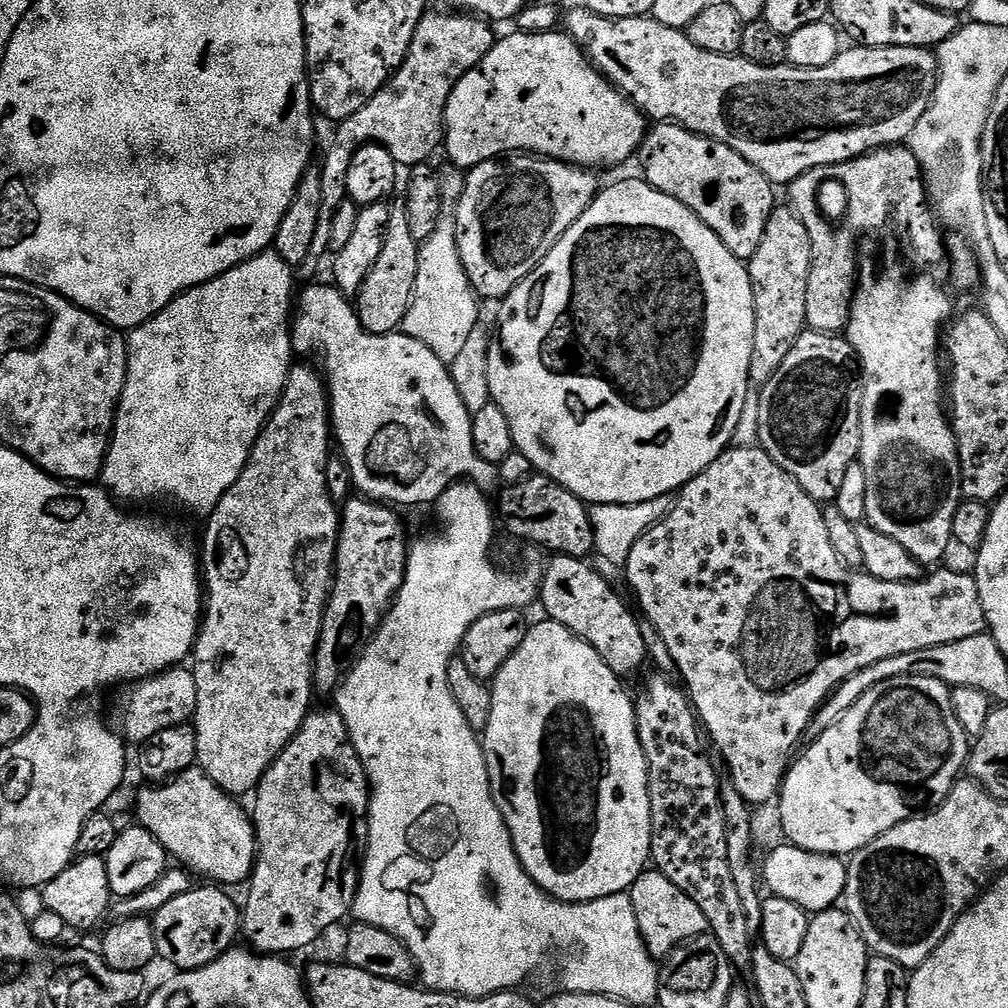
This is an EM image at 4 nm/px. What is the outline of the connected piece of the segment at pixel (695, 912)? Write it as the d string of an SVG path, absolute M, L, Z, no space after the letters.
M645 870L639 878L632 883L630 889L634 918L638 918L638 930L644 939L646 950L653 958L663 958L671 954L675 948L680 947L687 940L695 936L703 936L708 932L706 914L670 878L655 870Z

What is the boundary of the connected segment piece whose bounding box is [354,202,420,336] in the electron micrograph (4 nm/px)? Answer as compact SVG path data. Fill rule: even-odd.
M396 202L391 205L391 209L390 226L382 242L382 254L378 256L378 262L374 262L374 270L370 270L354 300L360 324L371 336L388 336L403 325L414 294L414 282L418 278L420 244L414 234L410 234L410 218L406 218L406 206L403 202Z

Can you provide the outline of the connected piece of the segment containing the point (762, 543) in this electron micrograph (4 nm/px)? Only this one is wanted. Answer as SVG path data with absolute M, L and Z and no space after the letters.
M759 446L729 447L707 470L680 489L667 516L658 521L650 531L642 533L634 542L628 560L622 565L622 571L636 595L637 602L640 603L639 611L642 616L644 611L643 619L650 626L654 626L662 642L666 642L666 650L670 650L670 658L674 658L676 672L692 701L693 709L711 747L715 751L717 748L721 758L728 763L728 772L732 775L729 776L730 783L738 790L738 794L742 794L742 798L746 798L746 802L753 806L768 804L771 800L773 803L779 797L780 785L783 784L790 767L790 757L797 751L796 743L802 738L805 739L816 712L843 680L858 674L858 670L874 666L874 662L934 646L946 646L952 640L979 636L986 628L984 607L978 598L975 575L968 573L967 576L964 572L936 572L929 580L921 578L915 582L895 584L882 582L863 570L847 568L838 558L834 546L830 546L824 508L815 500L811 500L802 490L802 486L798 486L798 482L794 482L794 478L790 478L790 474L786 474L786 470L782 470L778 462L774 462L774 458L770 458L770 454L766 454Z

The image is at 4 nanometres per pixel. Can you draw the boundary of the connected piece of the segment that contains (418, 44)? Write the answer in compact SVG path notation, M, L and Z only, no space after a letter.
M426 14L420 20L418 30L414 30L414 42L402 62L402 66L384 88L358 112L335 125L332 145L324 156L324 164L319 165L322 174L322 204L318 218L317 233L311 243L306 260L298 267L298 276L304 282L317 279L320 267L329 259L332 252L330 226L335 220L338 206L348 195L346 178L354 154L365 144L382 146L396 159L397 165L411 170L418 164L427 164L433 158L436 148L444 143L444 115L446 102L460 79L474 66L478 66L490 54L494 43L491 23L472 14Z

